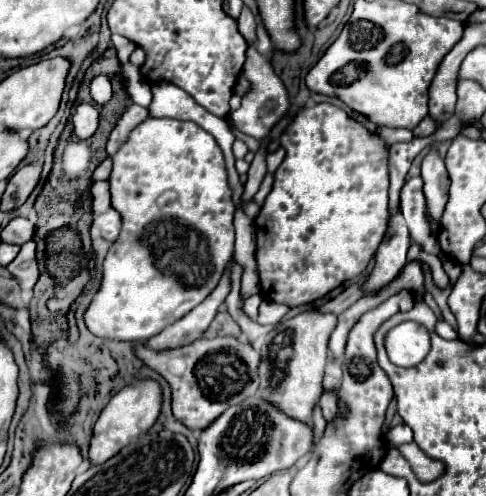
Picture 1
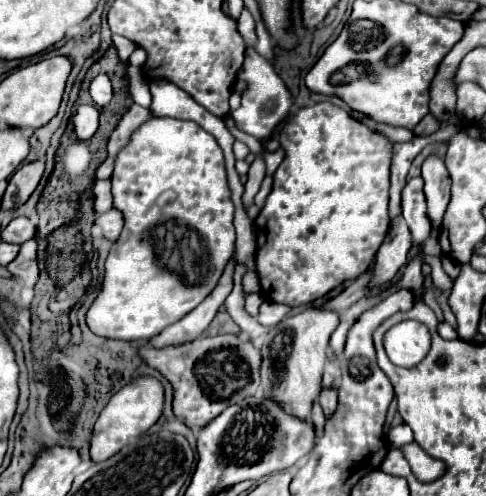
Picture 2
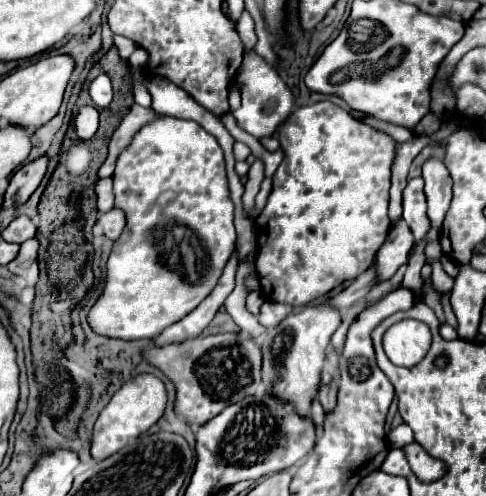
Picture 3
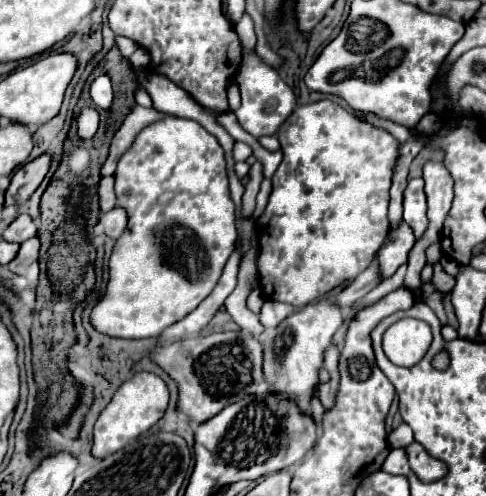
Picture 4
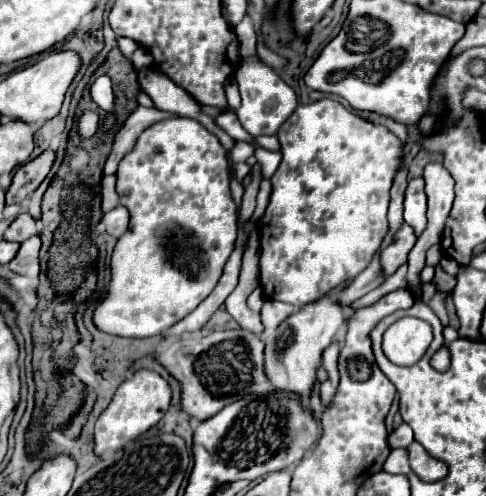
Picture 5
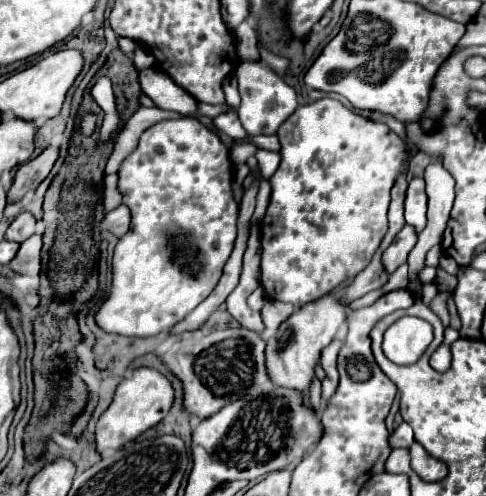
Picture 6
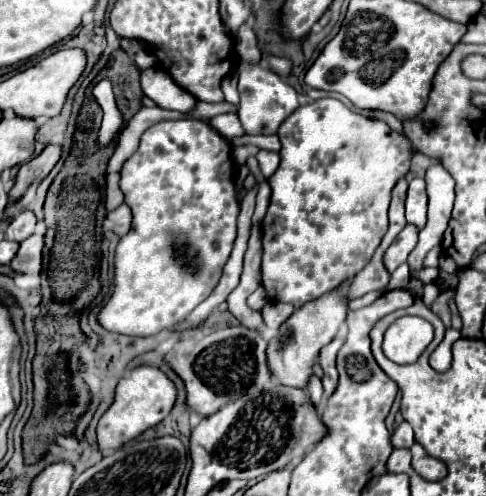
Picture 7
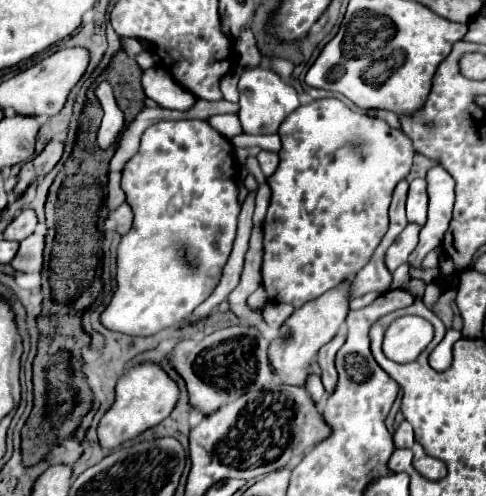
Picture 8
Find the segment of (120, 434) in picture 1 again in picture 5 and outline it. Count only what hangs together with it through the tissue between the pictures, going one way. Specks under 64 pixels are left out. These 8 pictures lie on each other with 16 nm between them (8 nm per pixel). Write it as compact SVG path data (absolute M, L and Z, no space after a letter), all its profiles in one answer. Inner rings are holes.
M138 370L134 372L128 380L124 380L108 408L100 414L96 426L94 426L94 454L96 456L106 456L112 454L120 448L124 448L128 442L136 440L140 434L150 430L158 420L166 414L168 404L170 404L170 386L164 378L160 378L152 370Z

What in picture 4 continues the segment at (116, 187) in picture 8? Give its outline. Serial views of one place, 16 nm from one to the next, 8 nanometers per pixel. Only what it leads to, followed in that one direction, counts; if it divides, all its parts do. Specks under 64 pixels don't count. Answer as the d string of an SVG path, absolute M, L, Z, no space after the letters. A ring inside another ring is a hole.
M112 176L108 178L102 178L98 182L98 208L100 212L108 212L116 206L116 194L112 192Z

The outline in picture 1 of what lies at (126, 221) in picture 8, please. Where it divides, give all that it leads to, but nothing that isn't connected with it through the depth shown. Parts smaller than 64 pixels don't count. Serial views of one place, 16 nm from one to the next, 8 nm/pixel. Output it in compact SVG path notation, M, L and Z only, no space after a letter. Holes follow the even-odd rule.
M108 210L100 216L94 216L92 226L100 232L100 236L108 242L114 242L120 234L120 214L116 210Z

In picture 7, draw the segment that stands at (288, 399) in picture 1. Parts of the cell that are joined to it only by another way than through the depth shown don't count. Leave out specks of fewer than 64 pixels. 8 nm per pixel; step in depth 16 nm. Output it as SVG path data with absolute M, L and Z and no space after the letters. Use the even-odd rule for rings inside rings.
M346 284L338 290L332 290L318 300L312 300L298 308L278 330L278 336L268 340L268 370L282 386L294 386L294 388L308 388L310 378L314 376L312 366L316 364L316 358L320 350L332 342L336 332L340 330L342 322L346 320L348 302L344 298Z

